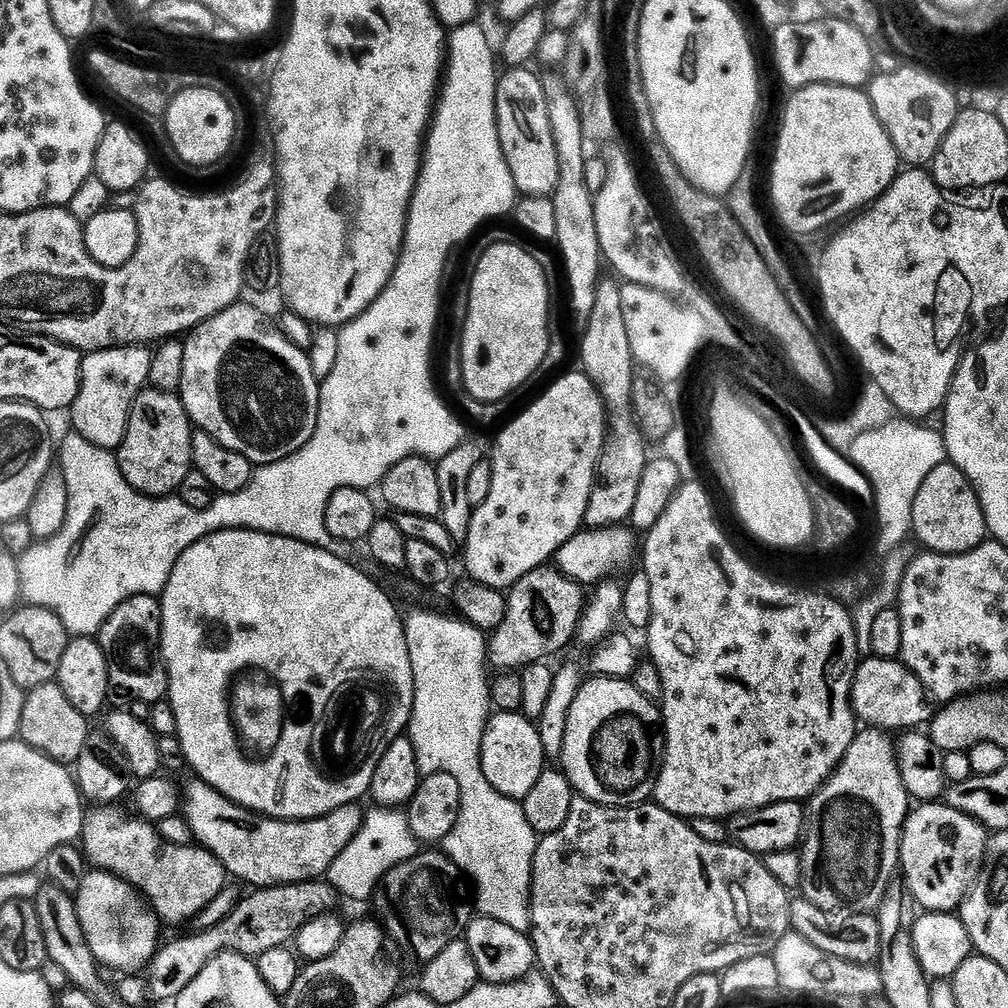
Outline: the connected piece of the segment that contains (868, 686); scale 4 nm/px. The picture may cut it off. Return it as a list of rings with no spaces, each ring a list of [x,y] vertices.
[[[870,656],[856,668],[855,684],[852,687],[852,709],[857,719],[867,727],[894,730],[914,730],[927,725],[933,715],[931,703],[921,680],[901,661],[878,659]]]

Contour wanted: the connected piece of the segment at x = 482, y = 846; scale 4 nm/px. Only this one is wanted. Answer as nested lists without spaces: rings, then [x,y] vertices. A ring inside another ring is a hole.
[[[420,608],[417,612],[407,613],[404,620],[404,633],[408,639],[410,662],[414,666],[414,706],[410,739],[418,766],[424,776],[445,772],[458,778],[458,786],[462,786],[462,802],[464,803],[456,831],[442,841],[444,855],[456,861],[461,873],[472,875],[476,883],[476,892],[480,895],[479,915],[489,916],[498,922],[506,922],[514,930],[527,933],[532,926],[532,863],[538,843],[538,833],[526,820],[523,807],[508,796],[498,794],[490,782],[486,782],[486,774],[482,770],[480,751],[484,730],[490,719],[490,680],[484,673],[486,669],[486,636],[480,629],[455,615],[443,616],[440,612],[427,612]]]

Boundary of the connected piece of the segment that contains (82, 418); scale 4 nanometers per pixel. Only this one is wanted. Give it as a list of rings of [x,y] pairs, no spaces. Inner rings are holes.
[[[129,346],[127,348],[118,348],[118,358],[116,358],[116,354],[108,354],[108,348],[106,350],[102,350],[101,352],[89,352],[87,355],[83,357],[81,362],[81,374],[80,374],[80,389],[78,390],[78,398],[72,403],[72,407],[70,409],[70,415],[72,415],[72,424],[74,427],[75,435],[81,436],[82,438],[86,438],[92,443],[94,446],[98,446],[99,448],[107,448],[109,450],[119,449],[120,443],[126,438],[126,434],[128,433],[128,419],[130,418],[130,414],[132,413],[132,407],[134,406],[134,402],[137,398],[139,398],[140,393],[145,391],[146,385],[148,384],[148,375],[151,372],[151,366],[153,362],[153,353],[149,349],[144,346]],[[116,370],[118,370],[118,404],[116,404],[116,386],[112,386],[114,382],[116,382]],[[112,396],[112,422],[106,422],[106,418],[110,418],[108,414],[108,410],[106,408],[102,408],[104,404],[106,404],[106,398],[110,398]]]

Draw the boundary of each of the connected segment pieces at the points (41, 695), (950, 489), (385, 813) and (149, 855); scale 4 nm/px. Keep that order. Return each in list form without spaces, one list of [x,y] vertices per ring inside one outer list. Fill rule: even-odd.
[[[53,682],[31,689],[25,695],[24,704],[20,707],[18,736],[23,743],[29,744],[31,748],[38,750],[51,760],[57,760],[59,764],[65,766],[72,766],[89,747],[88,724],[90,724],[89,717],[82,715],[78,710],[74,710],[70,698],[66,698],[60,685]]]
[[[945,462],[930,472],[926,482],[918,490],[912,507],[911,531],[916,532],[923,547],[930,552],[944,552],[956,556],[959,552],[969,552],[985,543],[989,535],[988,519],[976,487],[957,464]]]
[[[379,806],[372,808],[365,813],[363,826],[358,834],[351,840],[346,850],[335,859],[326,873],[328,882],[337,893],[352,900],[368,899],[374,888],[379,887],[389,870],[415,856],[420,848],[410,830],[407,813],[399,809]]]
[[[96,810],[87,817],[82,837],[82,852],[93,869],[103,870],[132,884],[146,899],[161,921],[187,925],[226,886],[222,862],[199,846],[172,848],[160,852],[160,833],[143,818],[122,818],[112,810]]]

